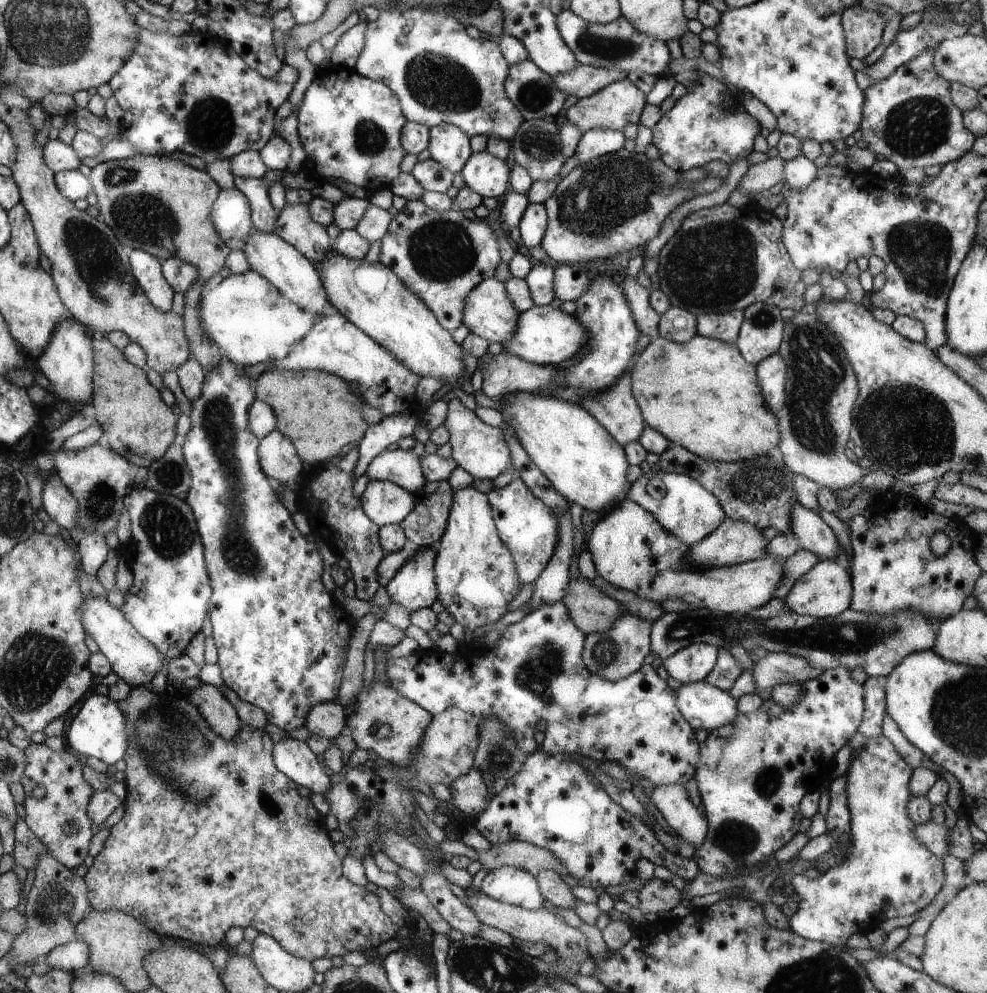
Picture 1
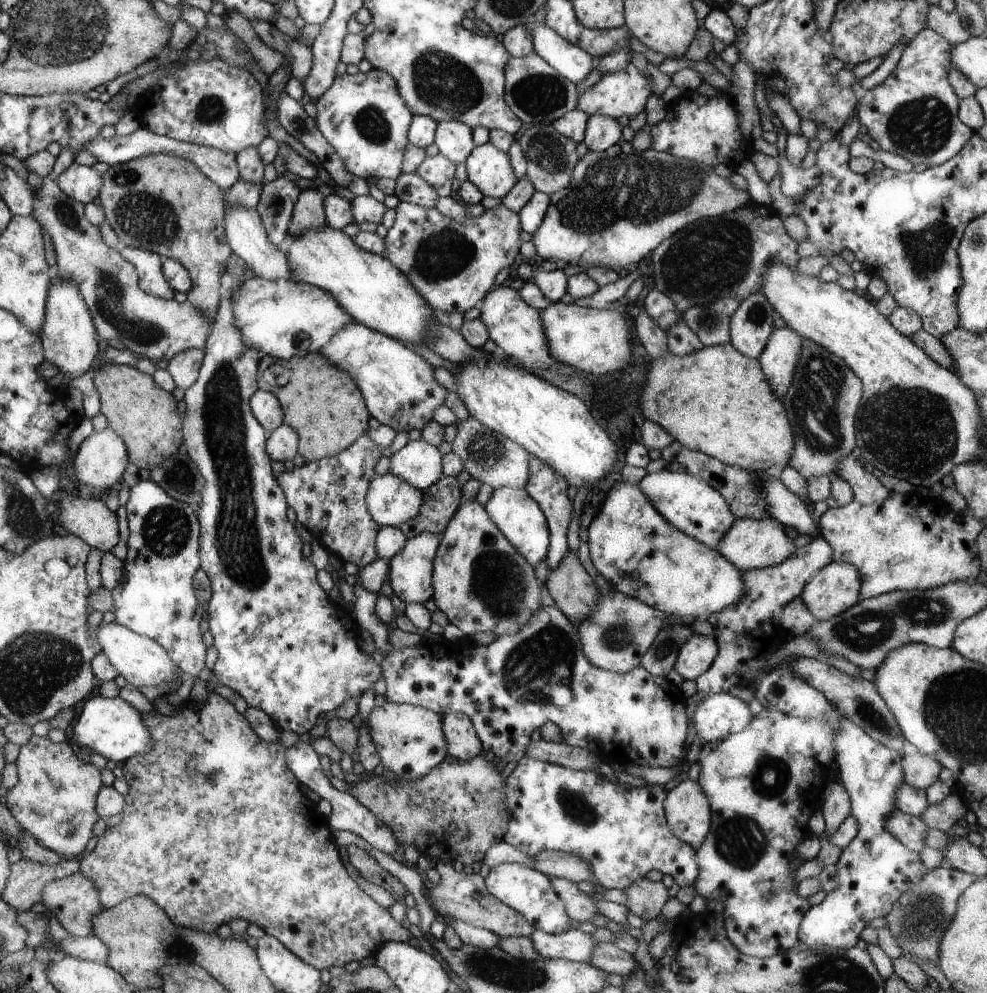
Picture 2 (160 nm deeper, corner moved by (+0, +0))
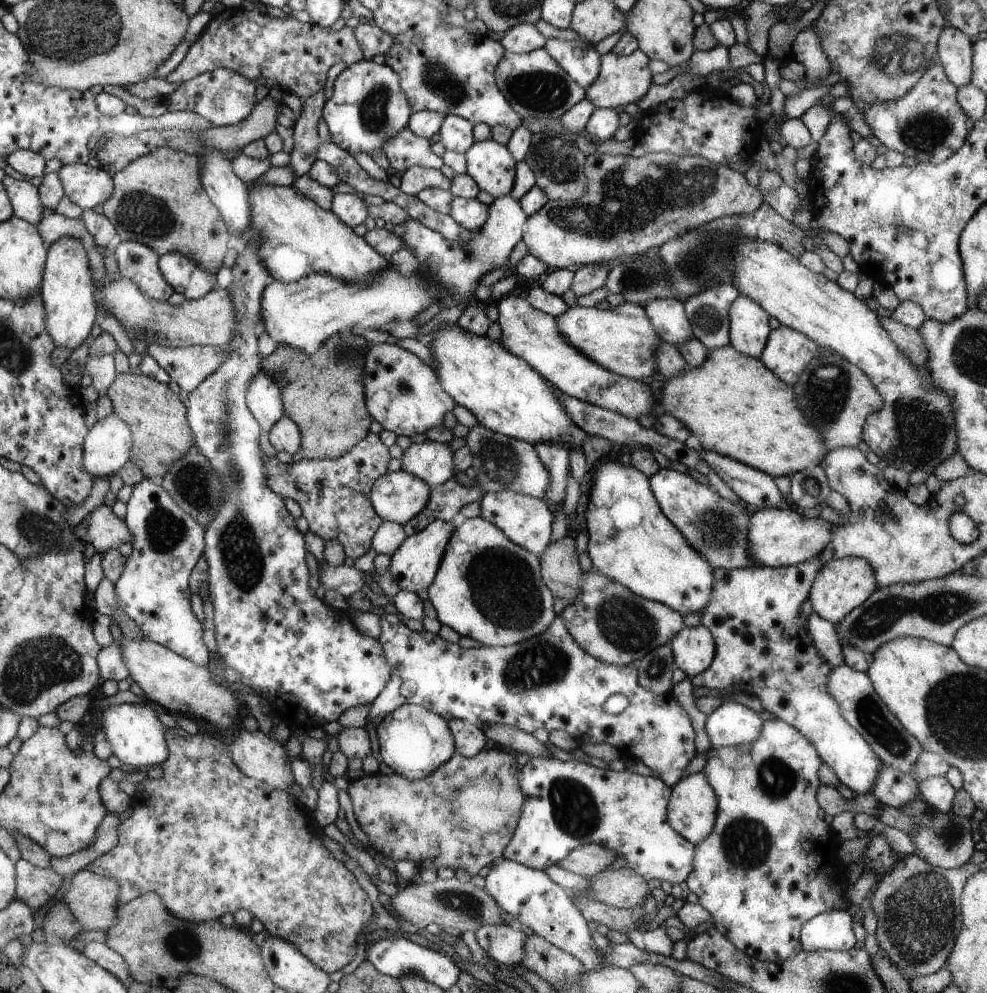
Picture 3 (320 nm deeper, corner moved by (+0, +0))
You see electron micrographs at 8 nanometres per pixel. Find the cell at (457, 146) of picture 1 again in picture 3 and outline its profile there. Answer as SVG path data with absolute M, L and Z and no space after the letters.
M446 115L439 134L440 142L446 150L465 153L476 142L473 123L458 115Z

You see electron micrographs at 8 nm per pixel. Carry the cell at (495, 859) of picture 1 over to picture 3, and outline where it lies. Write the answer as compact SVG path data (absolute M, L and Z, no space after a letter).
M587 844L576 847L568 856L559 862L560 866L588 878L616 862L619 854L603 844Z

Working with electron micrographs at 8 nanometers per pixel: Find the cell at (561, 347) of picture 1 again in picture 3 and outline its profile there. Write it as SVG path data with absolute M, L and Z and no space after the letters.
M625 302L606 310L577 305L568 308L556 320L573 347L605 369L637 381L652 376L657 370L657 348L661 338L646 311L638 305Z

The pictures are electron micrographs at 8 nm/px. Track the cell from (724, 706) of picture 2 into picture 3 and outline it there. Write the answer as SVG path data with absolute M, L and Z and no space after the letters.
M724 700L717 710L707 716L706 732L712 747L735 747L758 740L763 724L760 715L752 709L734 700Z

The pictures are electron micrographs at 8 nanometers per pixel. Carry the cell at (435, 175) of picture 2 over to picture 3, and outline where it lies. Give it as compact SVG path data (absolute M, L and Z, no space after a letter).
M408 127L384 142L382 152L399 174L415 165L441 169L444 164L443 158L430 150L428 139L414 134Z

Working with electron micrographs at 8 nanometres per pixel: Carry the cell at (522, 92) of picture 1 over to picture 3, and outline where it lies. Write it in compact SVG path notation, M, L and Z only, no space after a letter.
M544 47L522 54L505 50L495 76L498 88L521 115L522 120L525 118L560 119L567 110L586 97L585 89L571 79L571 76Z

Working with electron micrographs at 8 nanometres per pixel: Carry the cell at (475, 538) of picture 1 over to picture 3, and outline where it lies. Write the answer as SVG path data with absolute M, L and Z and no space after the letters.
M480 516L466 519L460 527L454 529L452 539L449 540L448 550L446 550L445 556L440 564L440 570L437 571L437 576L428 588L428 598L436 611L437 619L441 625L444 624L444 626L450 626L452 630L456 630L460 637L469 636L487 647L507 647L508 645L515 645L522 641L532 639L533 636L541 635L554 622L557 614L553 607L555 596L541 576L540 562L541 559L538 555L530 552L529 549L522 548L521 545L514 544L494 523Z

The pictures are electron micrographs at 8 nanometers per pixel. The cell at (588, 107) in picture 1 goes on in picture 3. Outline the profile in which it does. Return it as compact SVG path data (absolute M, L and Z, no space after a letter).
M639 48L628 56L618 56L609 51L601 56L601 65L598 78L585 88L586 97L588 97L597 108L614 109L616 106L626 106L627 104L636 104L653 85L653 70L649 67L651 59Z

